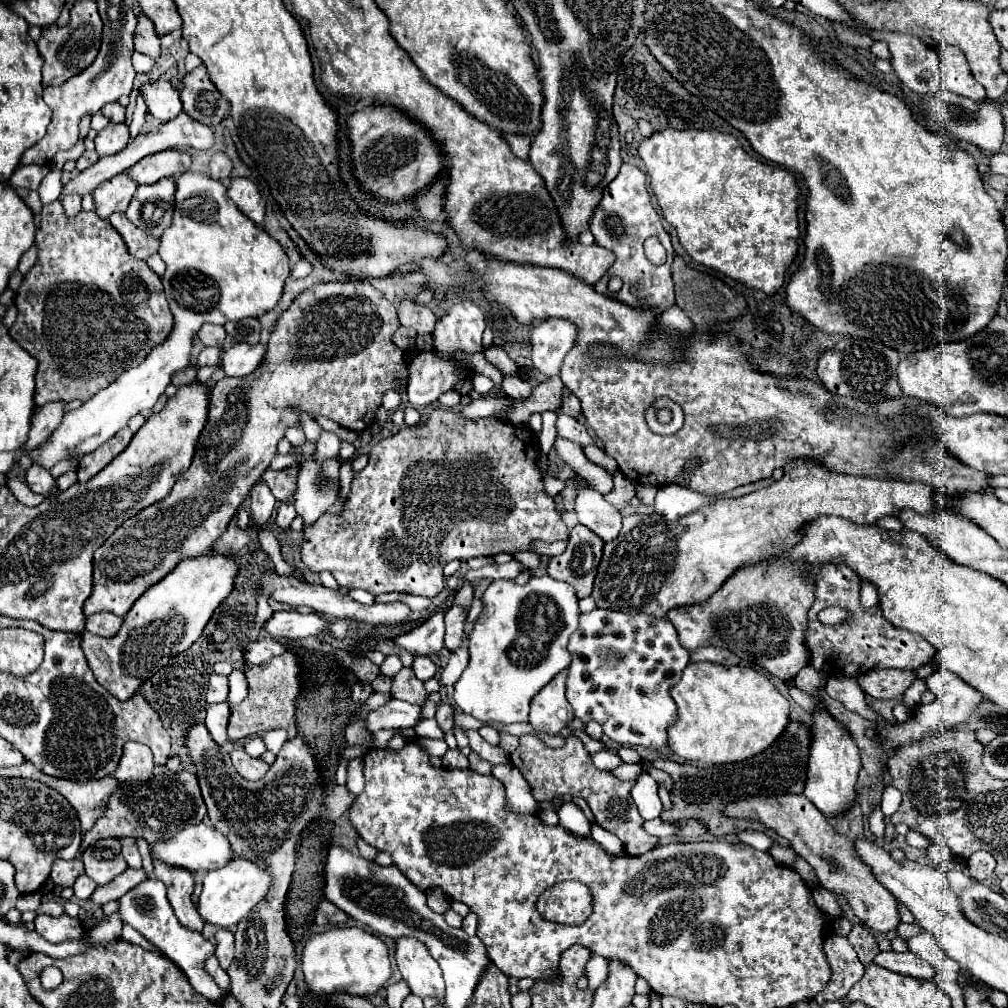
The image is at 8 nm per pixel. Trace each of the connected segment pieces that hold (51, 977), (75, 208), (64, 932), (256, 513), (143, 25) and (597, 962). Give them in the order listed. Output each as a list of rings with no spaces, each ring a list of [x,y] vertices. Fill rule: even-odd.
[[[47,967],[43,973],[41,973],[41,983],[45,989],[55,989],[59,983],[61,983],[61,971],[57,967]]]
[[[67,195],[67,197],[61,199],[67,217],[73,217],[73,215],[77,215],[81,211],[81,199],[83,197],[79,197],[79,195]]]
[[[37,915],[35,919],[35,931],[43,935],[47,941],[65,941],[65,939],[81,939],[83,937],[83,927],[77,917],[61,915],[61,917],[51,917],[51,915]]]
[[[259,481],[251,489],[251,503],[249,503],[249,509],[251,509],[251,515],[255,519],[255,525],[265,525],[267,519],[271,517],[271,513],[273,513],[273,507],[275,507],[275,497],[271,495],[267,483]]]
[[[139,15],[133,41],[135,41],[135,51],[139,51],[143,55],[149,55],[151,59],[157,59],[161,55],[159,37],[155,33],[155,27],[151,25],[151,19],[147,19],[145,15]]]
[[[591,955],[591,959],[585,965],[585,977],[589,981],[589,991],[595,993],[595,989],[607,979],[607,959],[599,957],[599,955]]]

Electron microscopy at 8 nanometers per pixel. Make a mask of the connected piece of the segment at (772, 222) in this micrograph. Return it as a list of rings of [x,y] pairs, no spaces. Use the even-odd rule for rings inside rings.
[[[663,129],[637,149],[663,217],[675,227],[689,257],[727,277],[773,295],[785,281],[785,269],[797,255],[797,183],[795,177],[747,155],[729,133]]]

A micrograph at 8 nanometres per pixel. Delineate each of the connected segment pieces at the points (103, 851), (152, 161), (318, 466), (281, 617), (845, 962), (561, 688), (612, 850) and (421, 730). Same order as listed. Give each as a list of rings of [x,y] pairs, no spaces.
[[[113,837],[99,839],[95,845],[89,845],[89,849],[81,853],[81,859],[85,865],[85,875],[89,875],[97,885],[113,881],[127,869],[125,859],[121,857],[121,845]]]
[[[165,149],[161,153],[147,155],[137,165],[133,165],[127,173],[139,185],[145,185],[145,183],[155,183],[155,181],[159,181],[163,177],[181,175],[181,173],[185,173],[189,169],[189,165],[191,165],[191,155],[187,151]]]
[[[305,441],[301,447],[293,447],[291,455],[295,455],[297,461],[297,489],[293,493],[293,505],[297,513],[305,519],[305,525],[315,523],[323,513],[329,511],[329,507],[337,501],[341,483],[339,483],[339,457],[329,457],[325,461],[315,461],[315,441]]]
[[[275,611],[263,629],[275,639],[303,639],[319,635],[319,625],[321,629],[327,625],[323,619],[319,619],[319,613],[301,615],[297,611]]]
[[[831,933],[825,941],[825,955],[833,969],[831,981],[827,987],[815,995],[815,1001],[823,1007],[827,1001],[837,1001],[847,995],[853,983],[863,977],[863,963],[859,961],[855,949],[847,941],[847,937]]]
[[[561,671],[533,697],[529,723],[537,731],[557,735],[563,727],[571,723],[573,713],[565,697],[565,677],[567,677],[567,671]]]
[[[593,825],[591,837],[593,837],[609,855],[623,855],[623,853],[625,853],[623,843],[621,843],[613,833],[607,833],[607,831],[605,831],[603,827],[599,827],[599,825]]]
[[[423,719],[419,725],[415,725],[417,737],[429,737],[429,739],[443,739],[443,731],[439,729],[435,719]]]

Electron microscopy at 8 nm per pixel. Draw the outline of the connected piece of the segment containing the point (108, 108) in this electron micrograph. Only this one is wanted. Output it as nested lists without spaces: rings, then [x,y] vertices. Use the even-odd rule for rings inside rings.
[[[107,103],[107,105],[101,109],[101,113],[103,113],[109,121],[113,121],[113,123],[123,123],[123,121],[125,121],[125,107],[121,107],[119,103]]]

